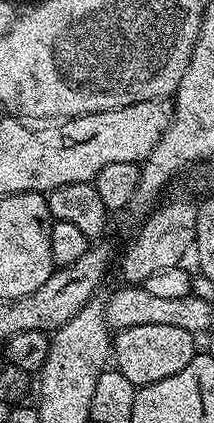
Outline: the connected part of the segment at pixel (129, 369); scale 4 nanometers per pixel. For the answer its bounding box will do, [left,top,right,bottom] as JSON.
[113,324,197,388]

